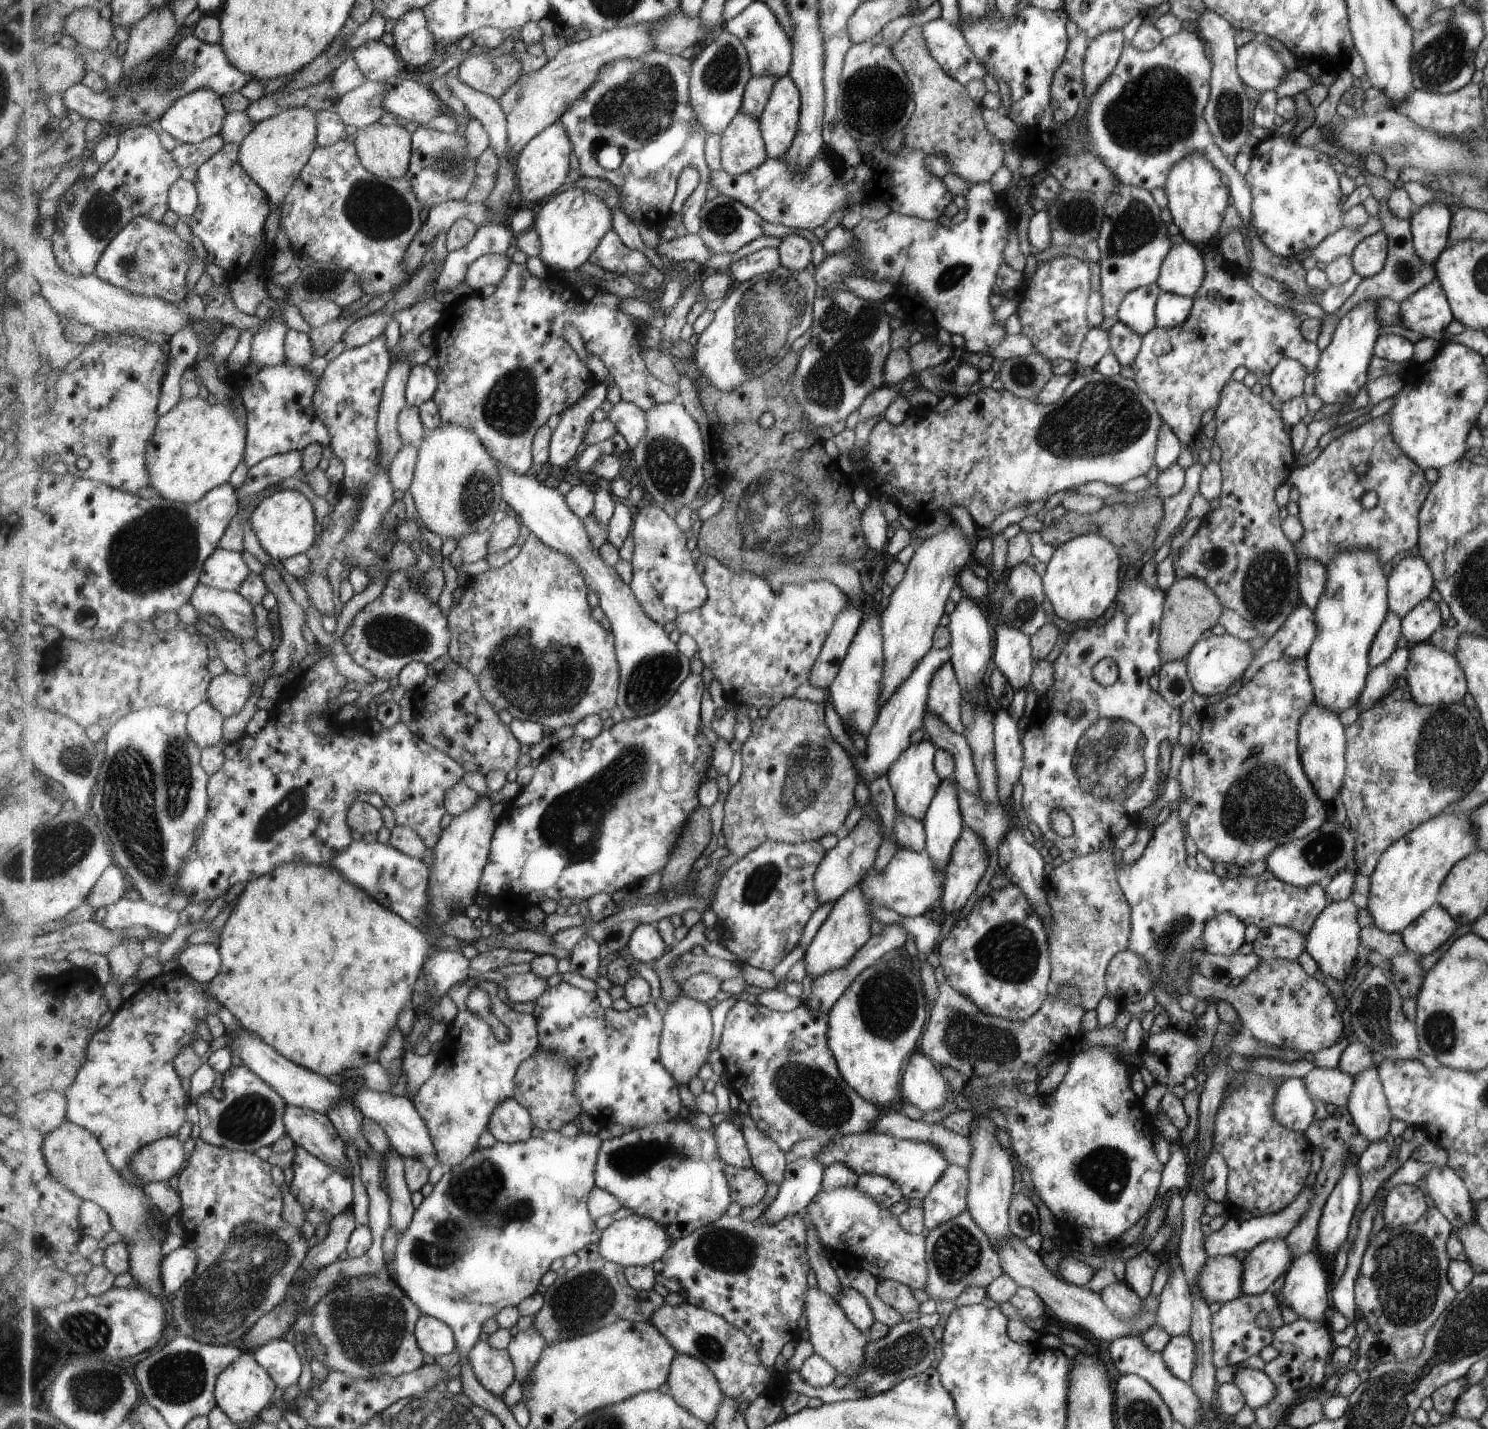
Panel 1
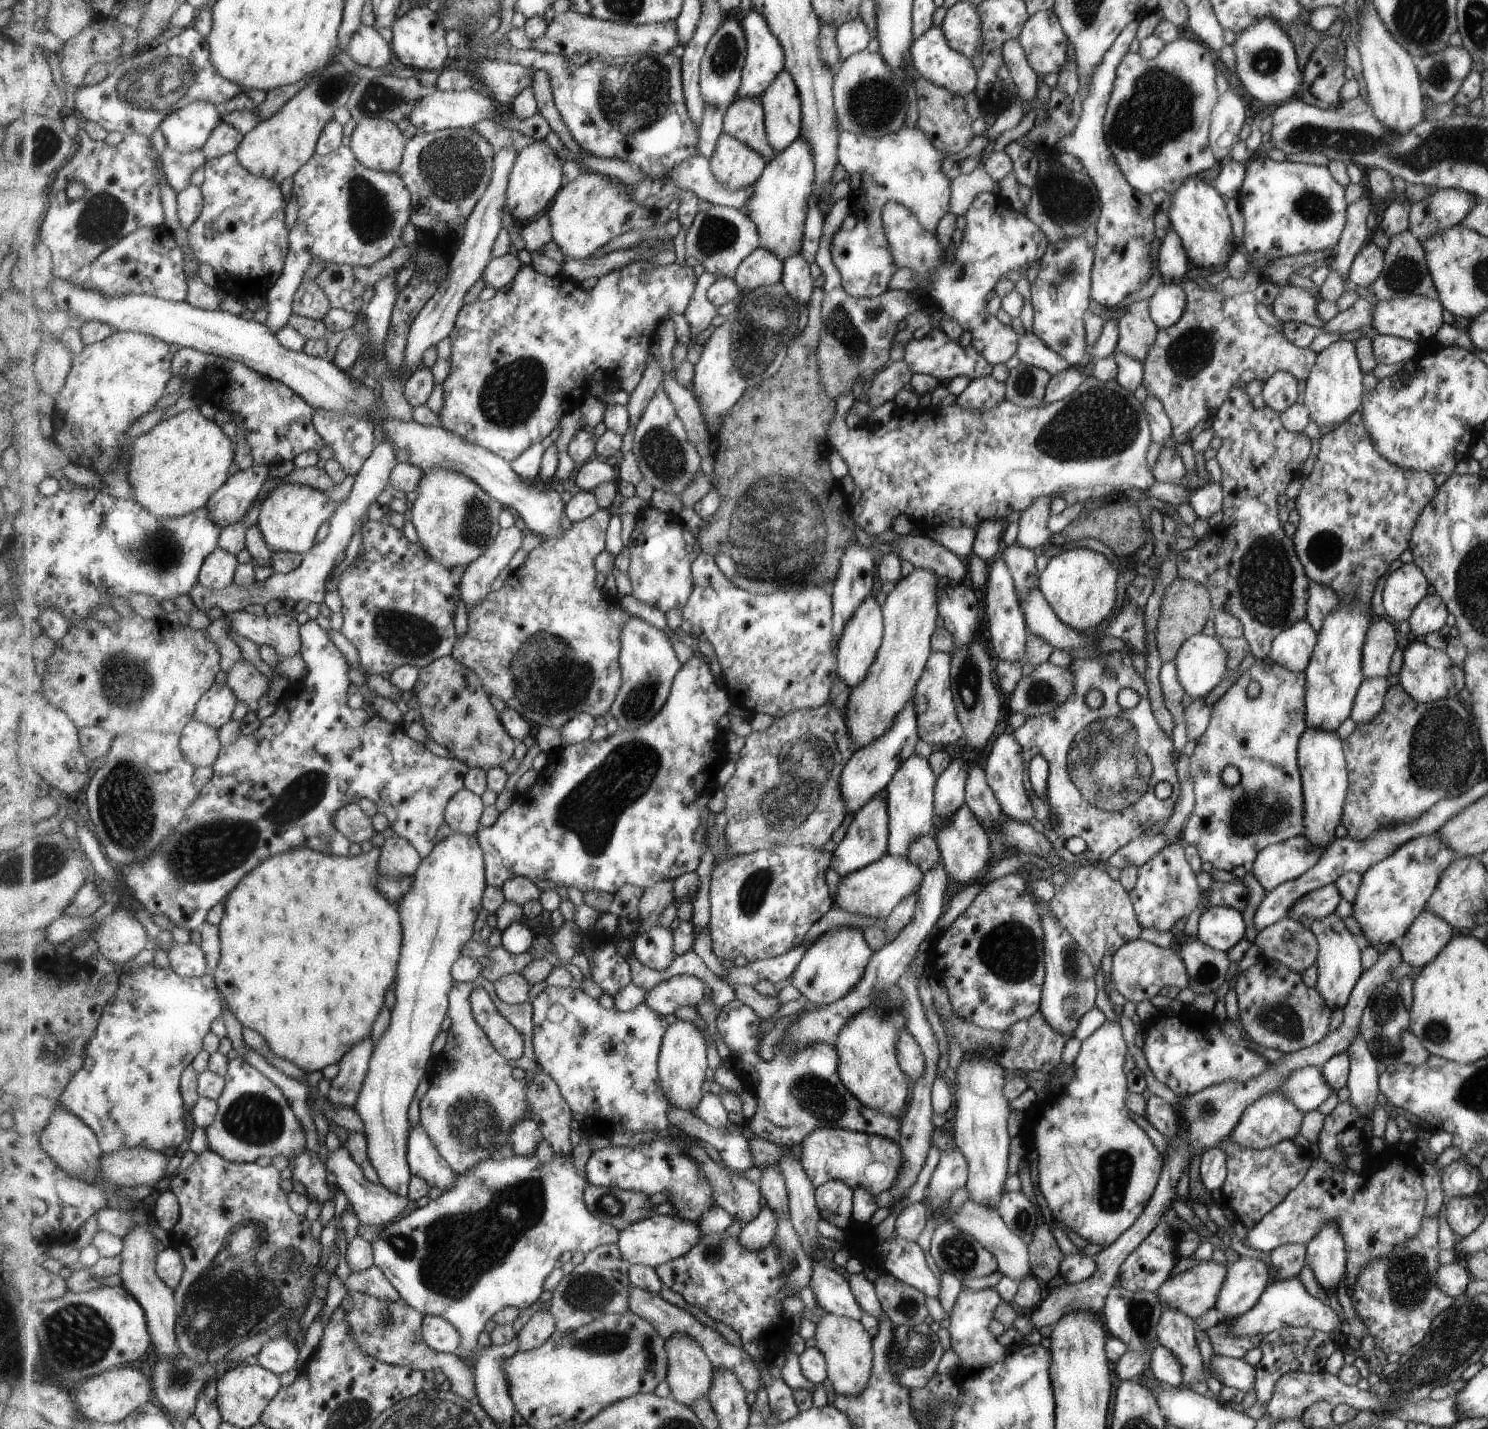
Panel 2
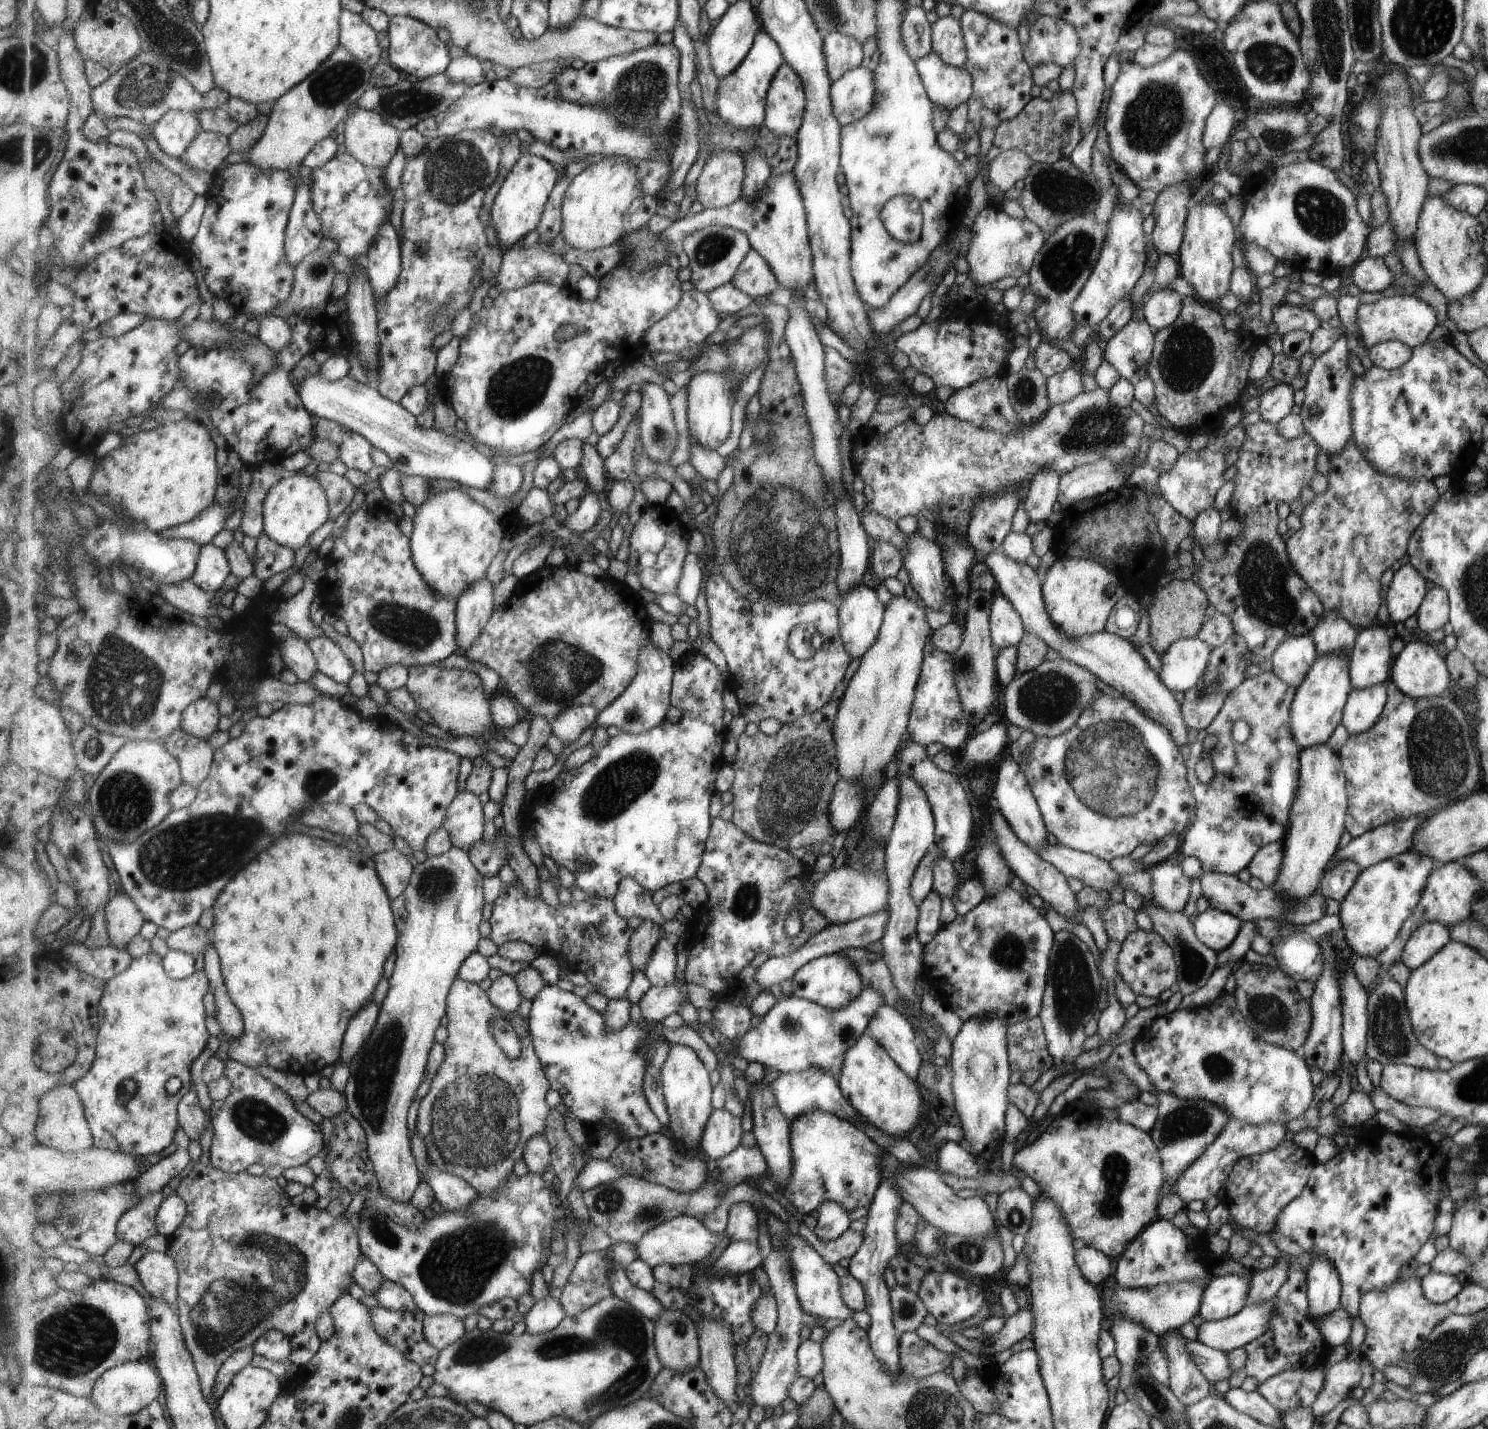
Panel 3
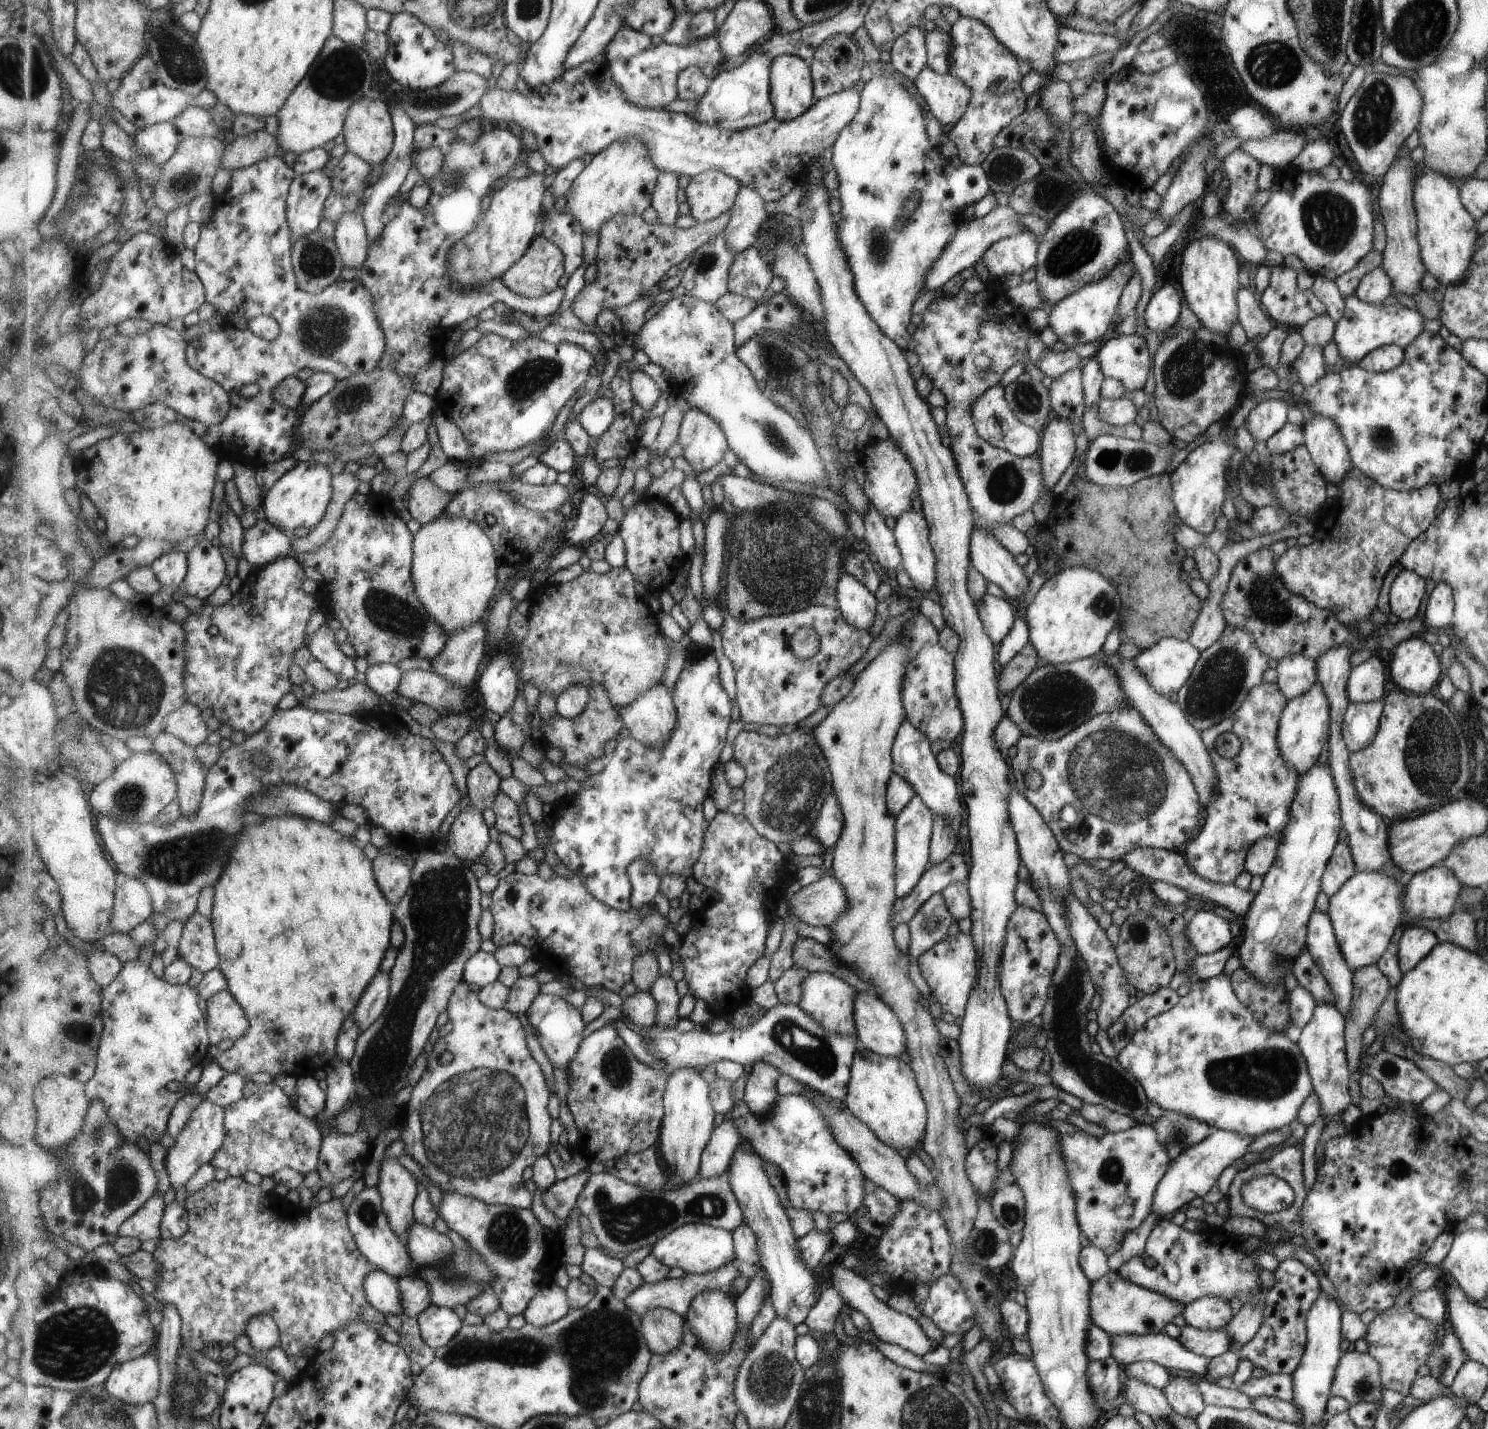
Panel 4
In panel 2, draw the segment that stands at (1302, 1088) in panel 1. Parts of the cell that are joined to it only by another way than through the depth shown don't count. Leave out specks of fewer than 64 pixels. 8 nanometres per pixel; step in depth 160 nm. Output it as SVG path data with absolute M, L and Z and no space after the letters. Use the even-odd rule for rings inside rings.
M1269 1092L1255 1099L1243 1110L1228 1136L1232 1143L1240 1147L1261 1150L1283 1139L1298 1138L1298 1128L1303 1115L1304 1112L1295 1108L1281 1093Z

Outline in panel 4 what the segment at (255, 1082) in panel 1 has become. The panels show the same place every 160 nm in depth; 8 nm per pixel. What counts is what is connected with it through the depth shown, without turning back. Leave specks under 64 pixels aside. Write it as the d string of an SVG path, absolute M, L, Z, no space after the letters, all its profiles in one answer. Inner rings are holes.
M249 1079L246 1080L243 1098L226 1107L226 1133L224 1145L218 1150L210 1164L215 1169L225 1169L231 1177L242 1177L247 1170L253 1170L261 1177L272 1177L285 1167L291 1167L307 1176L318 1169L325 1137L319 1122L316 1119L303 1116L275 1080L270 1083L255 1083Z

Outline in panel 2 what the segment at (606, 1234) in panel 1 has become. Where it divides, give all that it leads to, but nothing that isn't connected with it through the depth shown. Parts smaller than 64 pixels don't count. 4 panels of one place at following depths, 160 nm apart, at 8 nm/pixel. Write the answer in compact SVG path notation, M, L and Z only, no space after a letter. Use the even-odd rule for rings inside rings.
M653 1215L650 1219L645 1219L630 1224L623 1232L620 1233L619 1245L622 1255L630 1262L631 1265L644 1264L657 1268L659 1265L665 1264L670 1260L685 1256L694 1246L702 1240L702 1230L699 1223L688 1221L677 1215Z

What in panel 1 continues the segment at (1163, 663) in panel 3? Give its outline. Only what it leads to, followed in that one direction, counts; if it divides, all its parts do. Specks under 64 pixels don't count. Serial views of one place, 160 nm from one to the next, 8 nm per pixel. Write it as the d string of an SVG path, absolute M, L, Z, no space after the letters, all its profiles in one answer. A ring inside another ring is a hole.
M1227 633L1220 636L1211 634L1207 638L1199 639L1183 658L1192 690L1203 697L1225 691L1234 680L1241 677L1241 673L1247 668L1251 659L1254 659L1255 653L1251 652L1247 642Z

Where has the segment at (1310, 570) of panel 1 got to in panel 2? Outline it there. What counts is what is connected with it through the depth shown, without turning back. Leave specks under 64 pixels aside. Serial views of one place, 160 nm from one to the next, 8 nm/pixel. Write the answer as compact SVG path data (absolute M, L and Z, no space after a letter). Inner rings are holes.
M1311 582L1307 588L1308 602L1305 619L1317 632L1321 628L1324 617L1336 609L1339 600L1328 586Z

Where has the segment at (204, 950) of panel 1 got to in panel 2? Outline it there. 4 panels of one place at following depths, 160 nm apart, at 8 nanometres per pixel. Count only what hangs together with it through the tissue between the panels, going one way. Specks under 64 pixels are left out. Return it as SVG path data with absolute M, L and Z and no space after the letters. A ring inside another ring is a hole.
M174 943L168 947L169 963L173 970L184 977L200 977L209 972L207 955L197 944Z

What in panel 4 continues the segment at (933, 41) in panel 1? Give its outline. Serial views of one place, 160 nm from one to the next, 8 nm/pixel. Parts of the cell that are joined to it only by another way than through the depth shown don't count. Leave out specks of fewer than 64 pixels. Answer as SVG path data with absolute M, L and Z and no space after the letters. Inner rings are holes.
M926 64L912 82L915 85L916 92L923 97L926 108L936 118L941 127L945 124L955 126L962 118L963 113L966 112L966 106L969 104L972 92L970 87L967 87L962 80L954 75L950 75L948 72L939 74L938 71L931 70Z

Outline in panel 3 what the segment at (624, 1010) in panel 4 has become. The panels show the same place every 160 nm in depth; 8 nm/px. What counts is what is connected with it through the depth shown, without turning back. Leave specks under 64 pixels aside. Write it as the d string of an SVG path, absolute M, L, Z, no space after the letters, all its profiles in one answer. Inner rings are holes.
M687 981L684 982L683 986L677 986L675 983L666 987L653 985L640 1002L644 1018L651 1023L661 1022L669 1014L677 1012L679 1006L689 998L686 984Z

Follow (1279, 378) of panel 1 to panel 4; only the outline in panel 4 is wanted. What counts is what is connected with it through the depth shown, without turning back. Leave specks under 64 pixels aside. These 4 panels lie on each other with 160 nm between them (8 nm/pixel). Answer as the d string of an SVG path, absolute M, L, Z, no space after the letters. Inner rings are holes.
M1282 400L1260 401L1250 410L1243 426L1254 442L1265 442L1286 423L1287 408Z

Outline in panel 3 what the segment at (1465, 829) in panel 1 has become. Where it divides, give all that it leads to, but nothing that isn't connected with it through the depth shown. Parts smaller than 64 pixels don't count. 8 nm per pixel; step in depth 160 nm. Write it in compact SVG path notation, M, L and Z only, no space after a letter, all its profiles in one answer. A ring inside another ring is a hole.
M1403 851L1398 855L1369 865L1360 871L1353 884L1340 900L1336 914L1341 923L1340 934L1355 957L1374 959L1398 936L1398 930L1422 896L1426 878L1441 863L1430 858Z

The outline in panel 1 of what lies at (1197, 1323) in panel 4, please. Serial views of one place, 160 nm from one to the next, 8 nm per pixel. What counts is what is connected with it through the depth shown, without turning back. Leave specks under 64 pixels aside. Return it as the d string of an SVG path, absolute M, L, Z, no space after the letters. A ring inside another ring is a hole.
M1284 1238L1264 1240L1254 1246L1241 1261L1241 1296L1258 1295L1271 1288L1273 1281L1285 1274L1291 1264Z

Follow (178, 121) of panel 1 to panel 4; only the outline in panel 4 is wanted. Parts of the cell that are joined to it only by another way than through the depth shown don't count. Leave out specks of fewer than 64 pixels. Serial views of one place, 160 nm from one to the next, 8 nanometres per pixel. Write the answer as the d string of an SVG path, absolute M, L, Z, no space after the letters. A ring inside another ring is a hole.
M164 122L139 129L133 139L140 155L163 166L174 156L184 137L172 122Z

